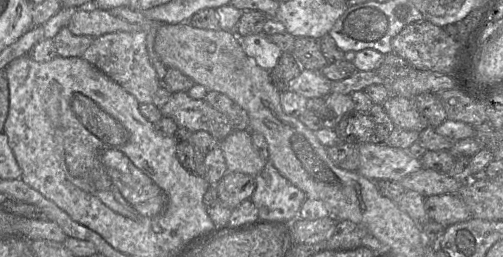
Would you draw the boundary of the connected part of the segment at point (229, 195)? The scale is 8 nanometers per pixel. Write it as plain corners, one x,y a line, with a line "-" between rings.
227,172
216,188
222,203
233,210
243,201
251,199
256,189
256,179
244,173

